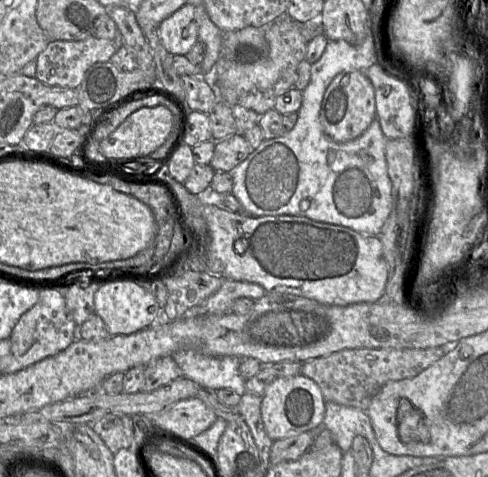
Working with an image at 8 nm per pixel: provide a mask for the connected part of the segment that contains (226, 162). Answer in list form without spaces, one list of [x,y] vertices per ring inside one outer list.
[[[233,134],[225,139],[215,141],[214,155],[210,162],[215,171],[231,171],[243,162],[254,149],[244,135]]]

